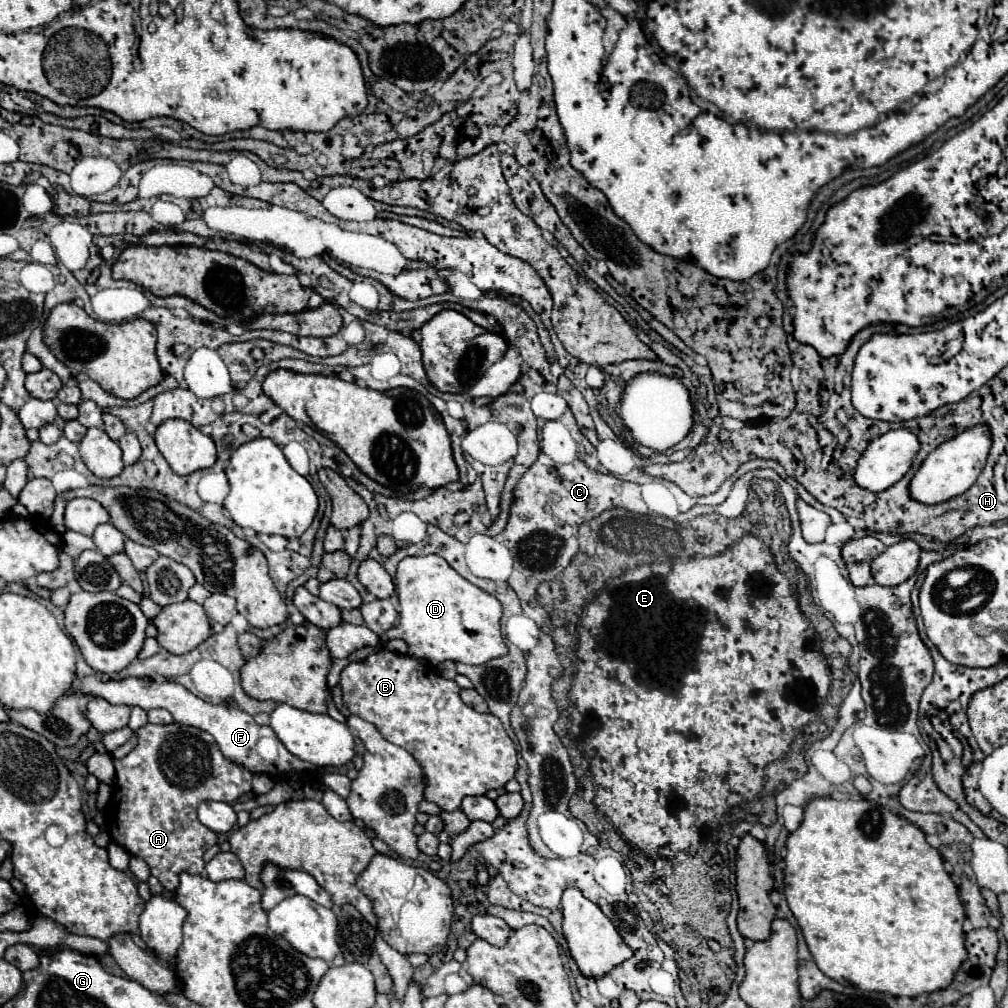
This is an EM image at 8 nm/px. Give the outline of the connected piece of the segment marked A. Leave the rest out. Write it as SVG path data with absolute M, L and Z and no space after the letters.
M144 725L136 731L138 745L122 759L112 759L116 767L116 785L112 789L112 799L104 807L104 827L110 833L112 841L124 847L130 855L142 857L150 873L164 885L164 889L178 889L178 873L202 873L204 871L204 853L218 843L218 835L204 827L198 821L196 809L202 801L236 801L240 795L252 791L252 773L236 763L228 761L214 737L202 729L186 727L186 725Z

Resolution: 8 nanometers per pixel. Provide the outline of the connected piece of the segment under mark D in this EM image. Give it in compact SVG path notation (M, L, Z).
M440 555L402 559L394 583L400 599L400 623L388 629L384 637L404 639L410 657L436 667L446 659L482 665L508 653L500 633L500 601L466 581Z

